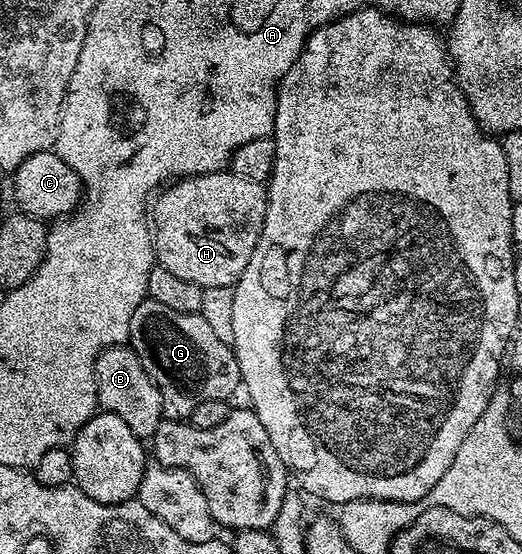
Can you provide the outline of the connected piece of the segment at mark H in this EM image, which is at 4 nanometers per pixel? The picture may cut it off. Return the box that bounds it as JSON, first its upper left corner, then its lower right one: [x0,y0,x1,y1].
[154,170,267,288]

